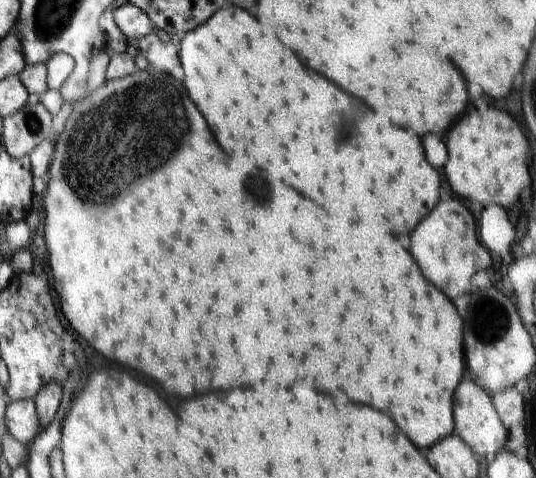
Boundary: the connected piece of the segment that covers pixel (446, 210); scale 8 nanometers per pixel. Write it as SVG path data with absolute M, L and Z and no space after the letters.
M445 180L441 184L441 200L435 205L433 212L411 232L409 252L421 268L423 276L431 284L435 284L449 300L453 300L461 318L467 310L467 302L461 302L461 298L469 294L473 274L491 266L491 258L485 250L478 239L478 224L475 224L473 214L453 196L451 185Z

